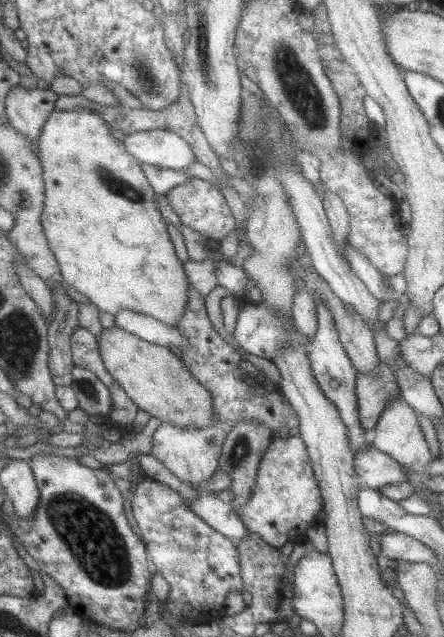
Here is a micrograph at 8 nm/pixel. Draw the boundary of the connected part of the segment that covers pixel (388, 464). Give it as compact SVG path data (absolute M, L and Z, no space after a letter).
M371 437L369 438L371 445L364 449L359 449L354 454L354 469L360 479L361 488L373 488L381 490L387 484L399 484L399 482L409 482L409 473L406 468L399 464L391 455L385 454L379 450L374 444Z

